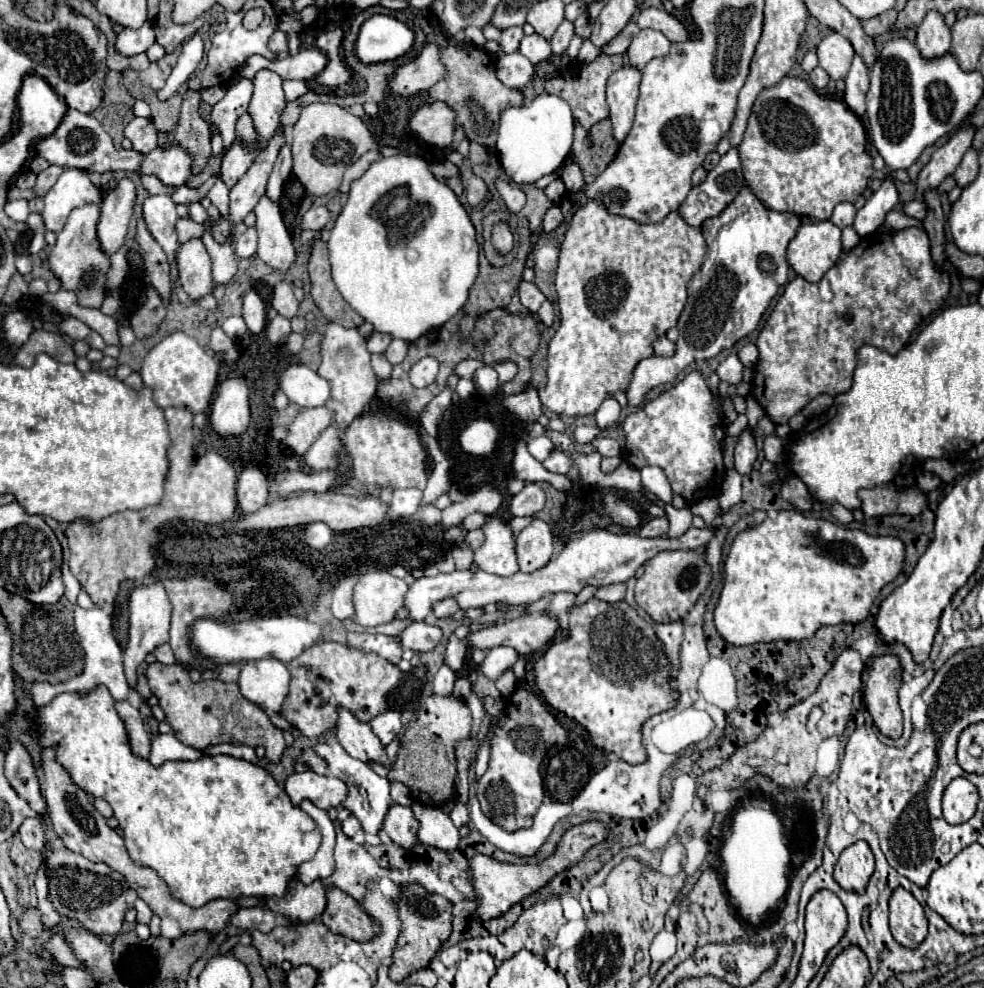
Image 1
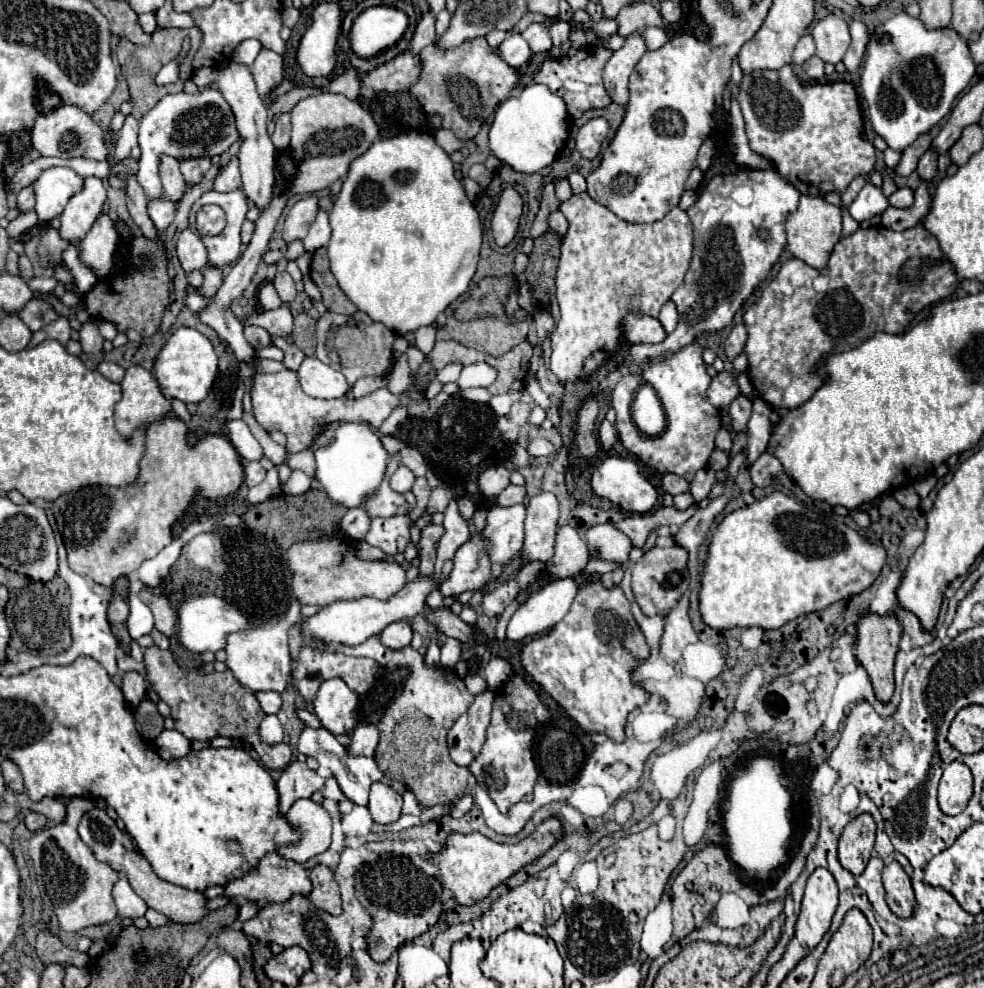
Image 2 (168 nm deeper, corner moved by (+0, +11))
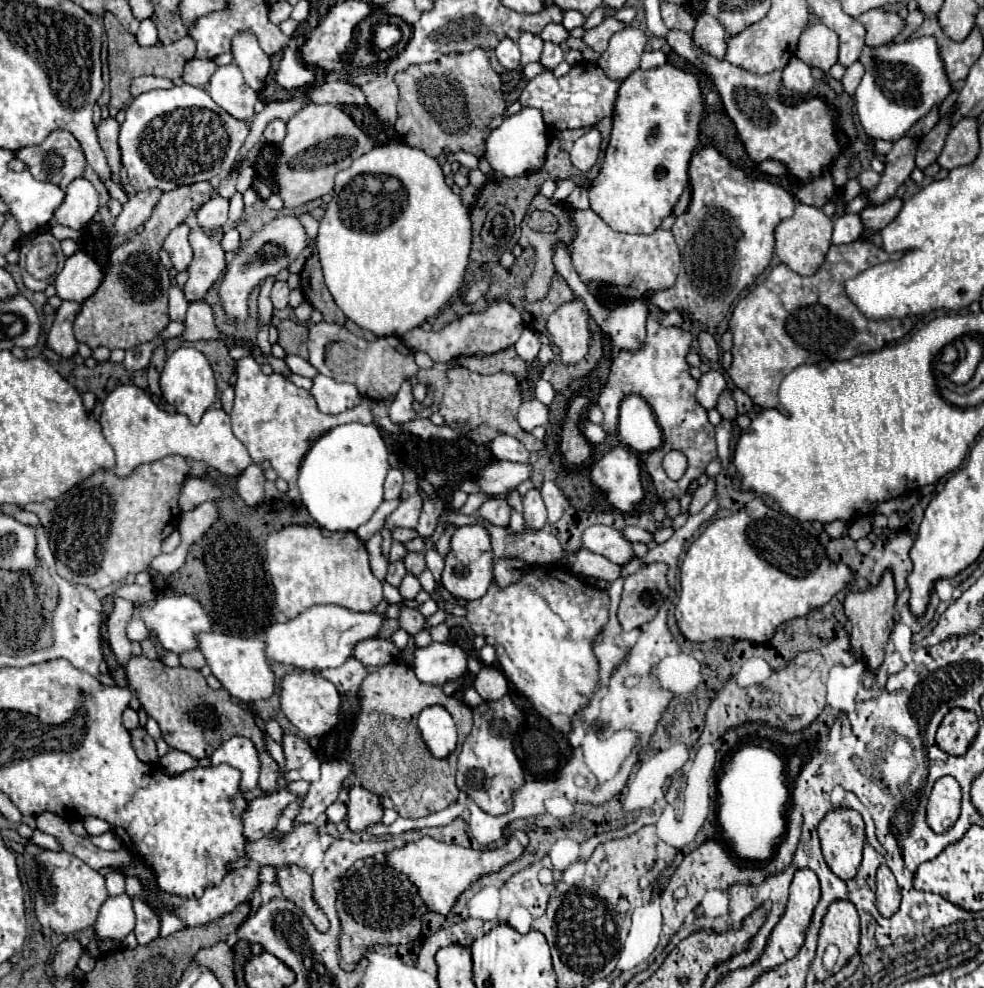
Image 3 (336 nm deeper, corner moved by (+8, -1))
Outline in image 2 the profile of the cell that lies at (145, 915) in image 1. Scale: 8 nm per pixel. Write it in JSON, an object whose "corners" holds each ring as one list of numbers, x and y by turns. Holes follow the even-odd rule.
{"corners":[[121,877,113,887,113,899,117,903,117,913,121,917,143,917,147,911,147,903,133,891,127,877]]}

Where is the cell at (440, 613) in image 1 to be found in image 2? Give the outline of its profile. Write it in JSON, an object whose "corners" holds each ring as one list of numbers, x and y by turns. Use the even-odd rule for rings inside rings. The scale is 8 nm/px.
{"corners":[[473,535,465,545,461,545,453,557,455,567,451,575,441,583,439,591,443,597,457,597,463,591,481,589,491,579,491,563,481,541,481,535]]}

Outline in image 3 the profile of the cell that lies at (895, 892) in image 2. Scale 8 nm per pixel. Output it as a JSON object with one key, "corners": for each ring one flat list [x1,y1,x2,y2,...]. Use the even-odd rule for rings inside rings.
{"corners":[[887,865,877,869,877,909,883,917,893,917,899,909,901,893,895,881,895,875]]}

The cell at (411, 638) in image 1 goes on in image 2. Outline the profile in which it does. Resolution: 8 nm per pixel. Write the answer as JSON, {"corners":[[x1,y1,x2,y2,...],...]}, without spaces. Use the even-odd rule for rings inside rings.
{"corners":[[407,621,391,623,381,631,383,645,389,645,391,649,407,647,411,643,411,637,413,637,413,629,411,629,411,625]]}

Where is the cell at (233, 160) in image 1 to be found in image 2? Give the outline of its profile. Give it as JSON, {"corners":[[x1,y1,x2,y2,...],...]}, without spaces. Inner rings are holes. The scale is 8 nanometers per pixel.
{"corners":[[231,157,231,161,221,169,221,173,215,179,213,191,221,191,221,193,229,193,233,189,241,187,241,175,239,175,239,159]]}

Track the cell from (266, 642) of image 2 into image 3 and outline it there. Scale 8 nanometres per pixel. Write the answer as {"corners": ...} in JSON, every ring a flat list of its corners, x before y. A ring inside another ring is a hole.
{"corners":[[199,633,199,651,205,655,207,665,211,667,213,675,223,683,223,687,237,697,239,701,259,701,259,699,269,699,275,689,275,677,269,667,269,661,265,657,264,637,259,639,241,639,233,635,223,635,223,633]]}

